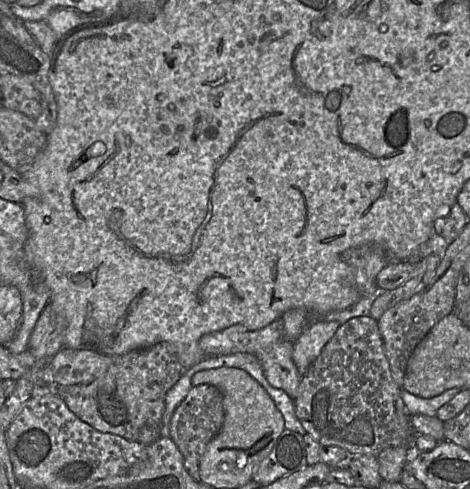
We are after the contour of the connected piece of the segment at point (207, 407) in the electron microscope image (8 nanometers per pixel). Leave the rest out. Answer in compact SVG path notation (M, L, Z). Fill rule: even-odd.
M210 385L192 387L173 412L169 422L168 436L173 440L184 458L199 461L208 443L221 430L224 417L223 397L216 387Z

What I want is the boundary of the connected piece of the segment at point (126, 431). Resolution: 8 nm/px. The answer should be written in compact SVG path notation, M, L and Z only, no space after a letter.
M168 342L109 357L113 364L92 383L49 386L51 395L62 399L72 413L93 429L136 442L142 427L160 428L166 394L183 371L175 355L174 345Z

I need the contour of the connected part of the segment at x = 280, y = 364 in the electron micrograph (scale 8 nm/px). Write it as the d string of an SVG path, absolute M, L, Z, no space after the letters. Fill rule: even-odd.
M277 319L260 330L251 331L245 326L236 324L221 331L203 335L199 348L206 357L228 356L238 353L254 355L260 362L268 383L276 389L283 390L293 400L302 379L292 358L293 343L284 337L282 319Z

